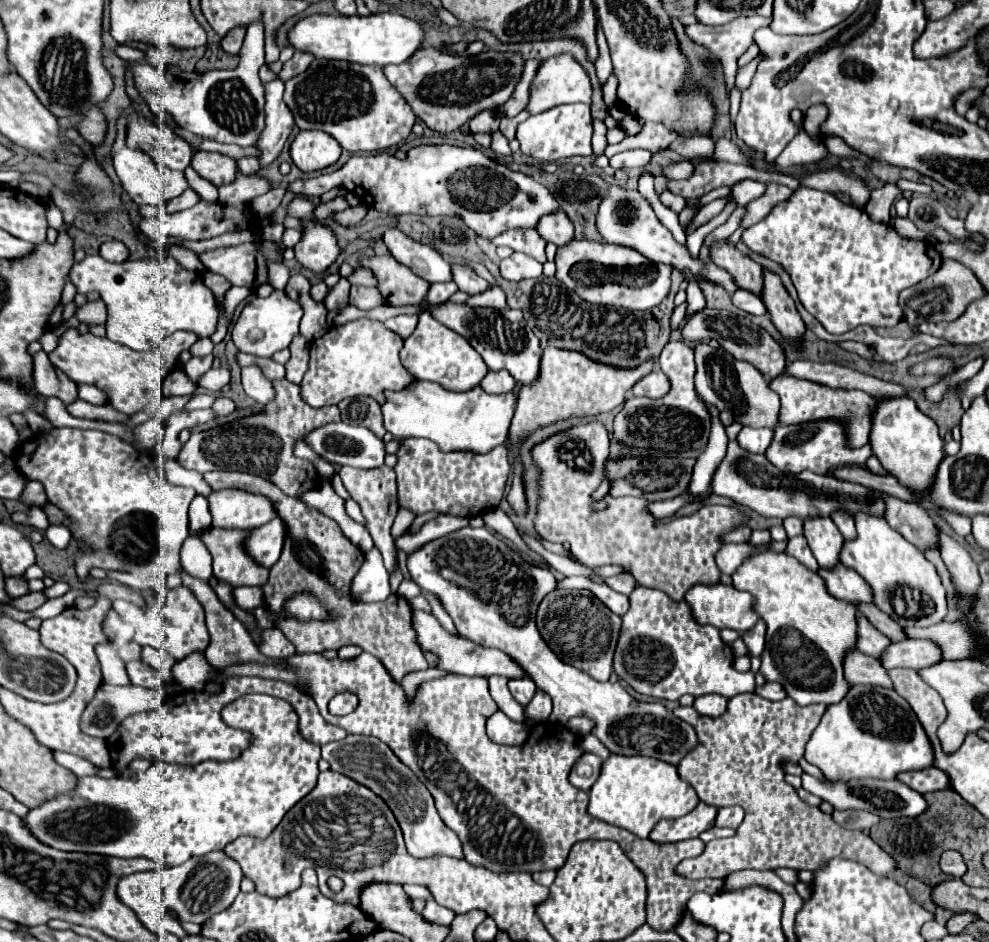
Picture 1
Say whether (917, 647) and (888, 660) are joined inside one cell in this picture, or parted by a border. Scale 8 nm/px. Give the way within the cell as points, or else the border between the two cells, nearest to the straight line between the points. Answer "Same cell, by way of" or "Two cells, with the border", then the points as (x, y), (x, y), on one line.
Same cell, by way of (904, 657)

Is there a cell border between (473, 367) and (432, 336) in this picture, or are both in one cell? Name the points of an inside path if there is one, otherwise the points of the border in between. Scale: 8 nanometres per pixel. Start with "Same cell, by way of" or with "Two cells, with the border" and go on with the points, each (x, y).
Same cell, by way of (446, 359)

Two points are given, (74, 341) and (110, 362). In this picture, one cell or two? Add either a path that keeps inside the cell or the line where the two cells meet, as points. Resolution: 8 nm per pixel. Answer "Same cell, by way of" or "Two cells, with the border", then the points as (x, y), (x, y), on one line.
Same cell, by way of (105, 356)

